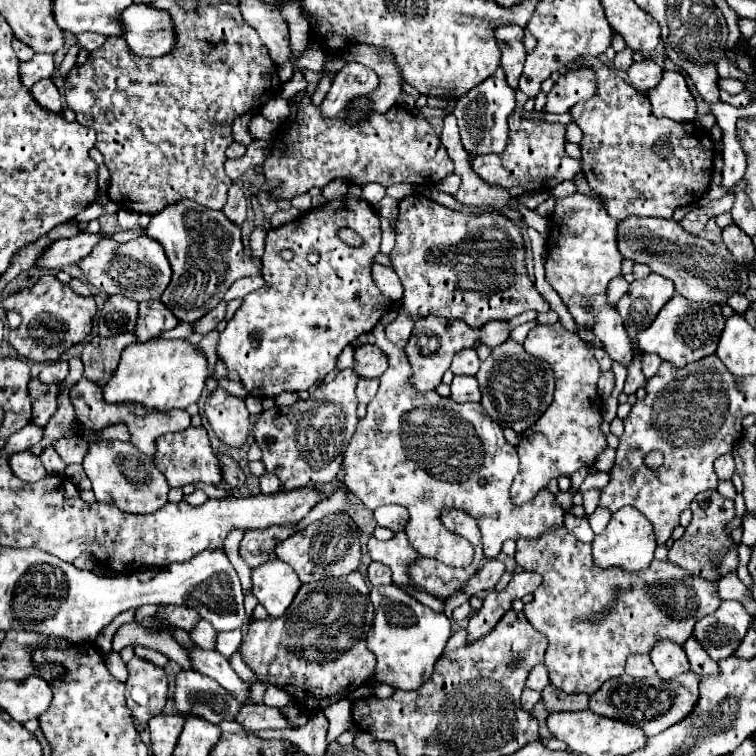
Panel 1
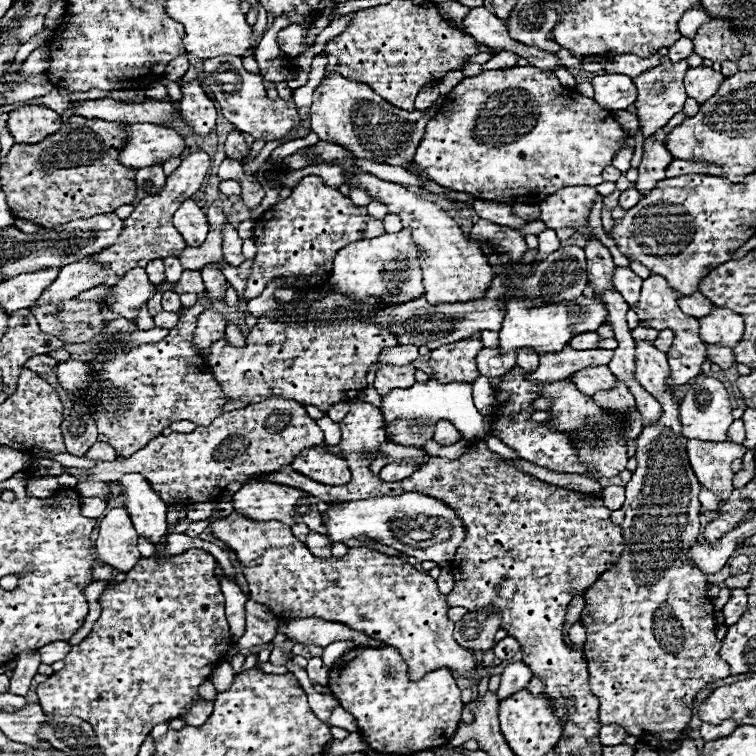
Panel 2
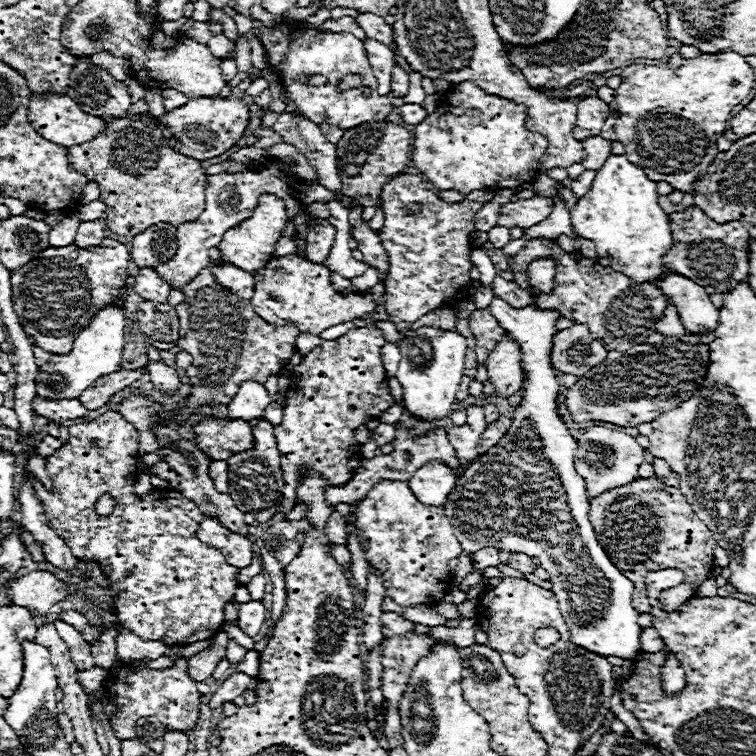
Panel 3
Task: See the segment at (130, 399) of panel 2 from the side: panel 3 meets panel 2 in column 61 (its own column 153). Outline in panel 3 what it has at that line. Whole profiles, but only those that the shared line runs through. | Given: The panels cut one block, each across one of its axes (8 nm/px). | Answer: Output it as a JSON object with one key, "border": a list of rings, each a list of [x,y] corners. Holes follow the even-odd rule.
{"border":[[[148,362],[148,374],[152,384],[162,392],[174,392],[180,386],[180,378],[176,370],[162,362]]]}

